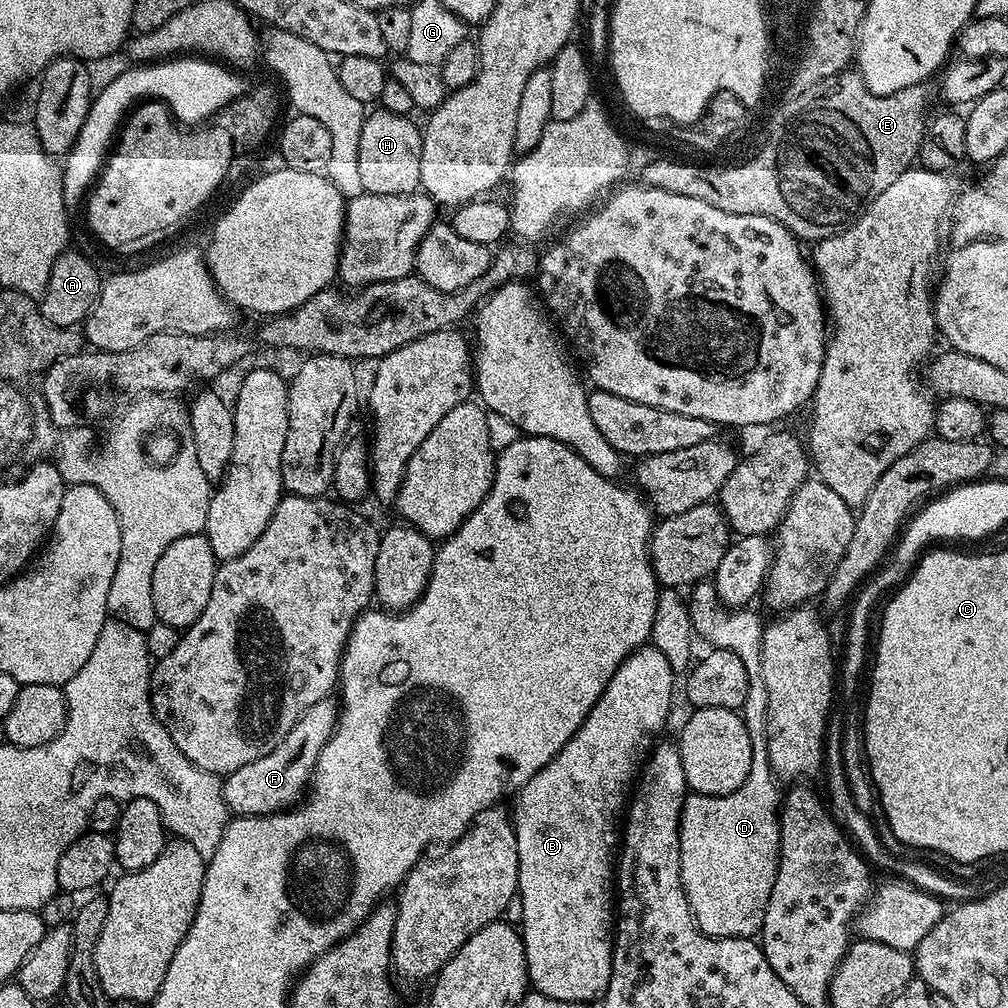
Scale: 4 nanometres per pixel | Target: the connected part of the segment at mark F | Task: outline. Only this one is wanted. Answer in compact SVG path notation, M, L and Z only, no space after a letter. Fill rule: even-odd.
M335 699L314 702L310 710L296 719L290 734L286 734L286 738L282 738L282 742L278 742L278 746L274 746L270 754L262 754L258 762L249 762L247 766L223 777L224 801L229 813L233 817L270 816L301 803L310 784L310 754L318 753L322 746L326 746L336 728L337 719L338 704Z

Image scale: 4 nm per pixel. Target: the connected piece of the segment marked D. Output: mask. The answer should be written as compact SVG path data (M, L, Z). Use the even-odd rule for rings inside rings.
M701 582L691 589L692 596L687 597L688 609L690 610L690 618L692 619L692 630L697 637L700 636L712 648L725 648L734 654L738 654L738 658L742 658L742 666L746 666L746 674L750 678L750 690L746 690L746 702L742 709L744 725L748 727L748 733L752 739L752 772L746 778L746 782L742 786L738 786L738 790L734 790L725 796L703 796L697 792L685 796L684 809L680 815L680 877L682 878L682 886L684 893L688 896L688 905L696 919L698 925L707 936L747 936L755 937L759 933L762 922L766 918L766 906L770 902L770 890L774 890L774 878L776 877L776 868L780 864L780 810L782 807L782 788L778 783L776 776L771 771L770 762L768 761L764 750L764 710L768 706L766 698L766 682L762 682L762 642L764 641L765 625L760 624L760 616L756 612L751 612L751 607L740 607L731 609L722 605L718 594L715 592L715 586L712 582Z

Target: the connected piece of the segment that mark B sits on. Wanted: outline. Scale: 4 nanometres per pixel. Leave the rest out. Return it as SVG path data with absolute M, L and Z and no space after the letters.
M645 646L632 652L618 666L614 678L606 686L602 698L594 702L590 714L582 722L582 726L562 746L560 753L553 758L542 770L530 778L524 787L519 789L516 800L516 812L514 808L514 827L516 829L516 841L518 842L518 905L520 904L520 924L526 950L526 966L528 967L528 982L535 991L546 994L550 998L558 998L562 1002L582 1002L587 1005L591 1000L599 1001L608 988L610 974L612 973L612 945L614 943L614 869L618 864L618 845L621 843L622 817L626 812L626 805L630 800L630 793L634 787L634 781L648 755L654 747L652 735L668 720L668 711L672 708L672 679L674 673L670 662L662 650Z

